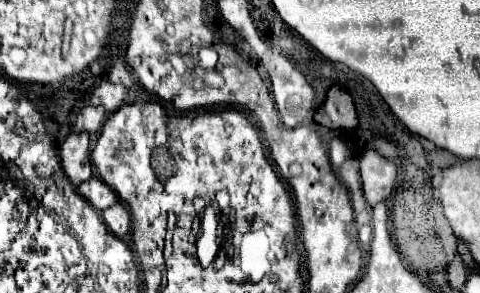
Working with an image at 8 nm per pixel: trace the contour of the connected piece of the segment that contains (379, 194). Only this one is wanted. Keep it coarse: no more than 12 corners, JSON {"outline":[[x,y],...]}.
{"outline":[[375,150],[361,156],[365,198],[371,206],[391,194],[397,168]]}

